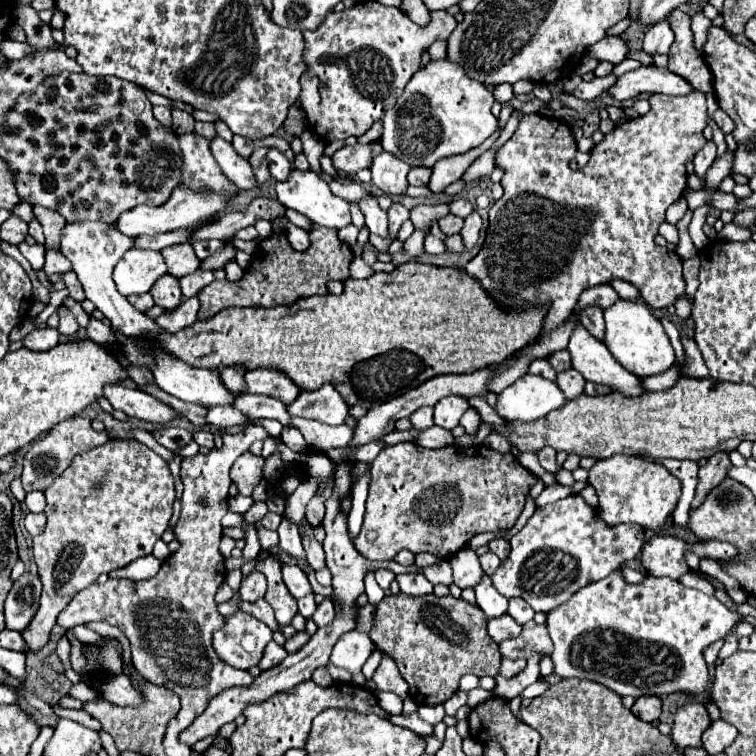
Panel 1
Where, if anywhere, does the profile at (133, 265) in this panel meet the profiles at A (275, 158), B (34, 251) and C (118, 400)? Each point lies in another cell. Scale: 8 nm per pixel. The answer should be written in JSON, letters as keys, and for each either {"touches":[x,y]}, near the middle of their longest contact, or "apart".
{"A":"apart","B":"apart","C":"apart"}

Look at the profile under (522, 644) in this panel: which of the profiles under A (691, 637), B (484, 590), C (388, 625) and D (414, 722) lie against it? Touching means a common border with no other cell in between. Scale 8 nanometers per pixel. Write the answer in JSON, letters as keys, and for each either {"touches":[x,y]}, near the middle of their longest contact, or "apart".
{"A":{"touches":[549,637]},"B":"apart","C":{"touches":[500,652]},"D":"apart"}

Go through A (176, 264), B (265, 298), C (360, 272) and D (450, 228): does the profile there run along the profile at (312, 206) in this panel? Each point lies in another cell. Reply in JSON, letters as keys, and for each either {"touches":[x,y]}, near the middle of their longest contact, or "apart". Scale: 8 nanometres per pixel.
{"A":"apart","B":{"touches":[326,227]},"C":"apart","D":"apart"}

